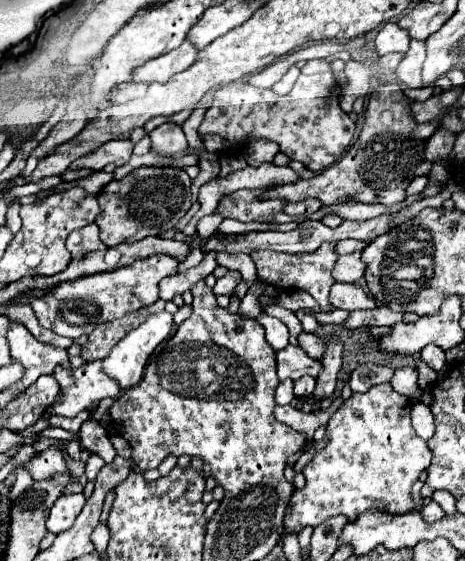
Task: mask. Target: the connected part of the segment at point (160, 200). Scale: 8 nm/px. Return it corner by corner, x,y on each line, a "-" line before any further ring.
136,168
120,182
112,180
96,194
102,210
96,218
100,238
104,238
104,244
110,246
122,242
134,244
146,236
160,236
162,232
176,228
178,220
192,206
190,184
190,176
180,168

